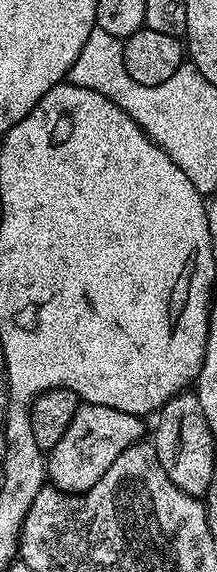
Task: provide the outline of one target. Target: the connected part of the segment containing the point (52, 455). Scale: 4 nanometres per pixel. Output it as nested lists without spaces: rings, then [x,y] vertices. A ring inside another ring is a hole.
[[[80,404],[65,435],[61,435],[61,439],[57,439],[55,446],[46,454],[50,484],[63,493],[83,493],[93,487],[93,483],[97,483],[97,479],[113,467],[121,451],[144,440],[143,421],[138,413],[117,411],[104,405]]]

